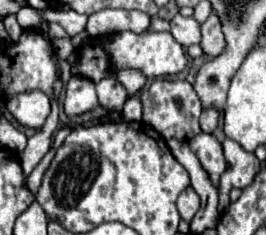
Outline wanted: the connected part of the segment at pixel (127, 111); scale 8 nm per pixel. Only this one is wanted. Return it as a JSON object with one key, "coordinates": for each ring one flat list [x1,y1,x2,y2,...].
{"coordinates":[[138,96,128,98,124,108,122,108,122,118,126,122,134,122,134,120,142,120,142,104,138,100]]}

